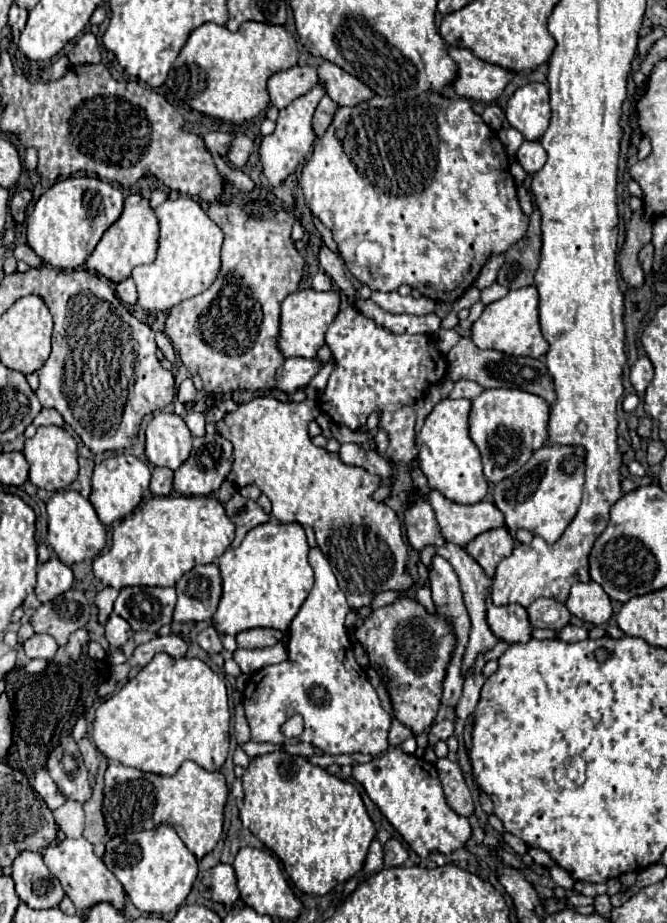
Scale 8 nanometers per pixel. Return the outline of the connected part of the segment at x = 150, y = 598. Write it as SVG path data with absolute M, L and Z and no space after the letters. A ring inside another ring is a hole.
M123 587L113 613L125 617L133 631L159 631L171 623L175 587Z

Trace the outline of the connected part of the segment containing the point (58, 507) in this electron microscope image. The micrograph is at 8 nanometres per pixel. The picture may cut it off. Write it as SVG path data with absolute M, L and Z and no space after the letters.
M59 491L47 501L47 527L47 541L59 561L63 561L65 565L95 559L107 541L105 527L99 523L93 505L89 503L89 499L83 499L77 491Z

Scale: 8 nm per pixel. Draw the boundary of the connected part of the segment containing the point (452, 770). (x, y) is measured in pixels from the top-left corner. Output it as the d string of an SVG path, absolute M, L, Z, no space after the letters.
M439 759L435 765L437 765L437 771L439 771L439 779L443 783L447 803L459 815L469 817L475 809L475 803L473 803L471 791L465 783L465 777L463 777L459 763L451 761L451 759Z

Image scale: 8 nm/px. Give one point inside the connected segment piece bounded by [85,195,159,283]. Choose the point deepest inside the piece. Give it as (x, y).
(132, 240)

